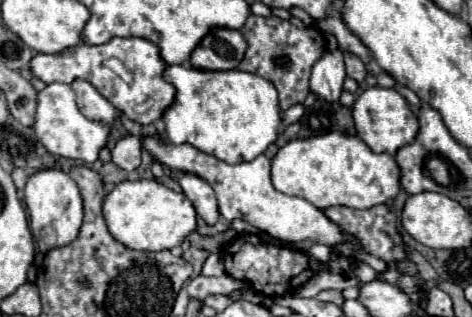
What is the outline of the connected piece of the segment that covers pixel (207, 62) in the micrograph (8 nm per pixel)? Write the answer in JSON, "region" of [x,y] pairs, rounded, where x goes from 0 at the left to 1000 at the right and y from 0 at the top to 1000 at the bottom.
{"region":[[[447,88],[405,164],[405,208],[434,221],[498,221],[515,189],[523,132],[506,95]]]}

